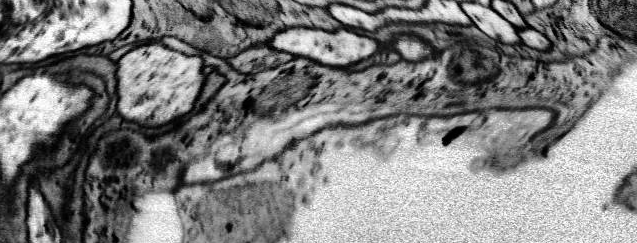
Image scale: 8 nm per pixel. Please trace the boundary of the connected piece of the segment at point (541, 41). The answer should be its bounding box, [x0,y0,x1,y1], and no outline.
[519,27,551,51]

